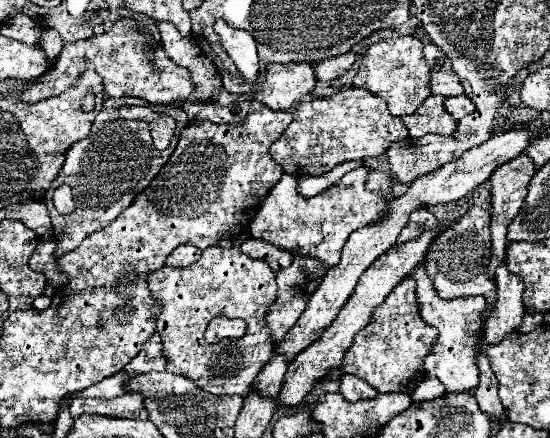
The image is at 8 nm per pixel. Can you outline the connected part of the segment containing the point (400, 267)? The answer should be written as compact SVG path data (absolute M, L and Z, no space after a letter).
M423 232L421 236L405 242L405 244L397 244L393 248L389 248L387 252L383 252L369 268L367 272L361 274L355 292L349 296L349 300L345 302L345 306L339 310L337 318L323 330L321 338L317 338L313 344L309 344L305 350L301 350L289 364L289 372L285 374L285 388L281 388L281 394L277 398L279 406L287 408L287 406L297 406L315 386L315 382L319 378L323 378L329 370L339 368L347 348L351 346L355 334L359 330L365 328L365 324L369 324L371 314L377 306L383 304L383 300L389 296L389 292L425 258L425 252L431 244L431 240L437 236L437 232Z

